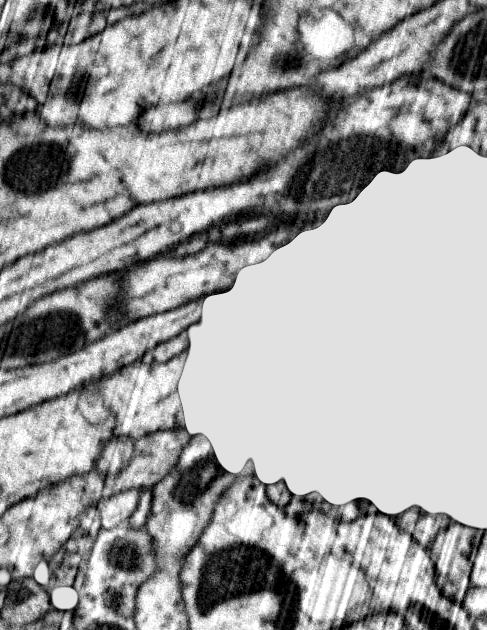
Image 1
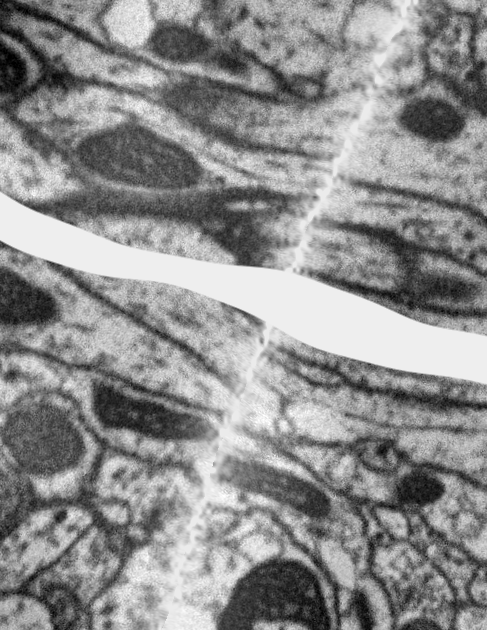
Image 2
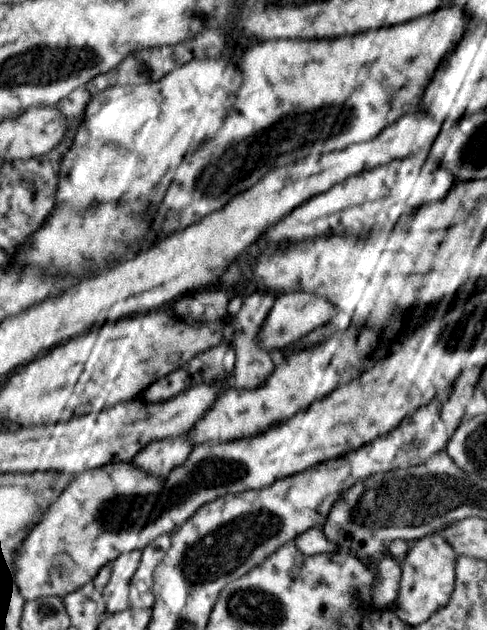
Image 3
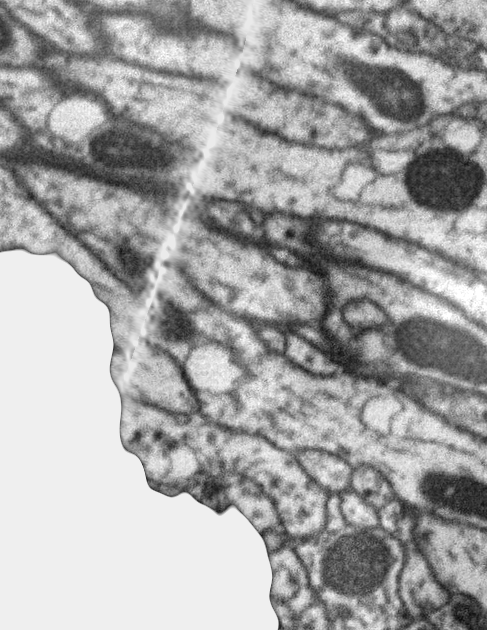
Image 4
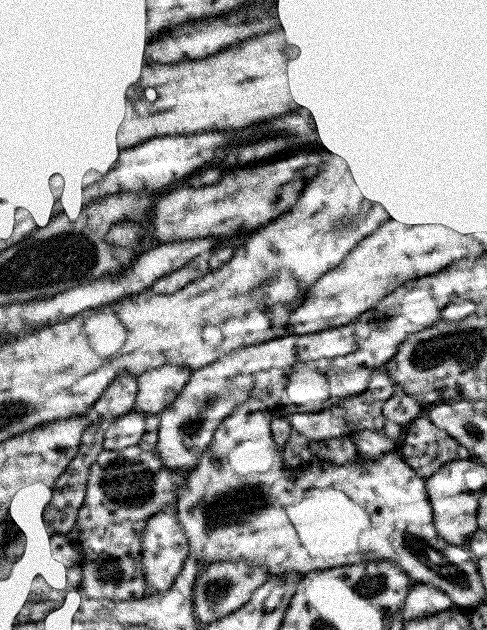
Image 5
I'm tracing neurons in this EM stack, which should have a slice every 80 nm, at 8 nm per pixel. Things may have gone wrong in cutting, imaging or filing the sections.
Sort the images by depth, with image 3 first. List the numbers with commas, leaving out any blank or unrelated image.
3, 2, 1, 5, 4

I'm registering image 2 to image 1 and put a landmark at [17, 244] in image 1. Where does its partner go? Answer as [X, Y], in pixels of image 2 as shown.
[463, 190]

